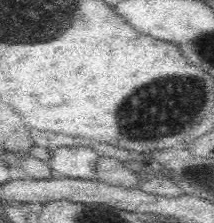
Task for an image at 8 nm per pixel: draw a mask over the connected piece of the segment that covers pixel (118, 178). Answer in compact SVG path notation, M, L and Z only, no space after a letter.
M108 154L99 155L94 165L95 177L93 180L107 185L123 188L133 188L141 185L129 168L123 166L123 162L111 158Z

